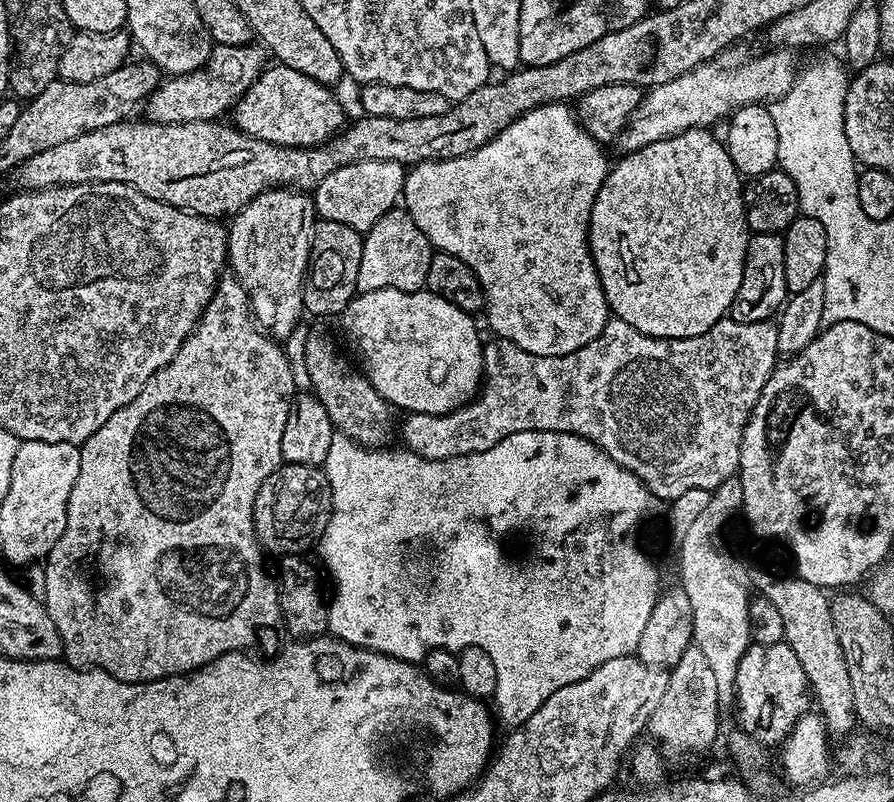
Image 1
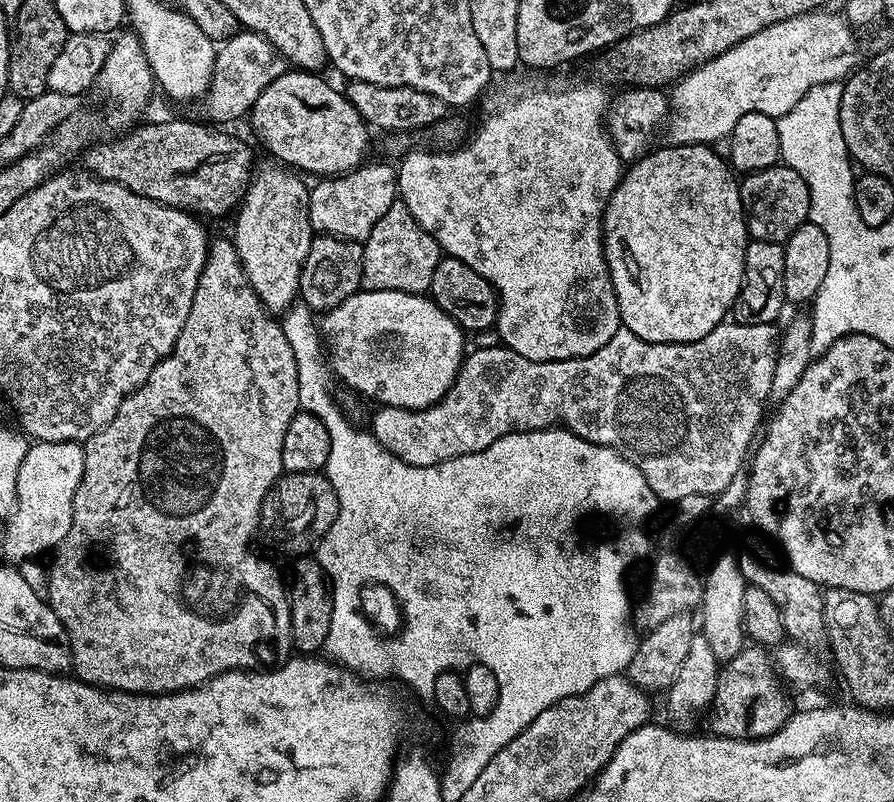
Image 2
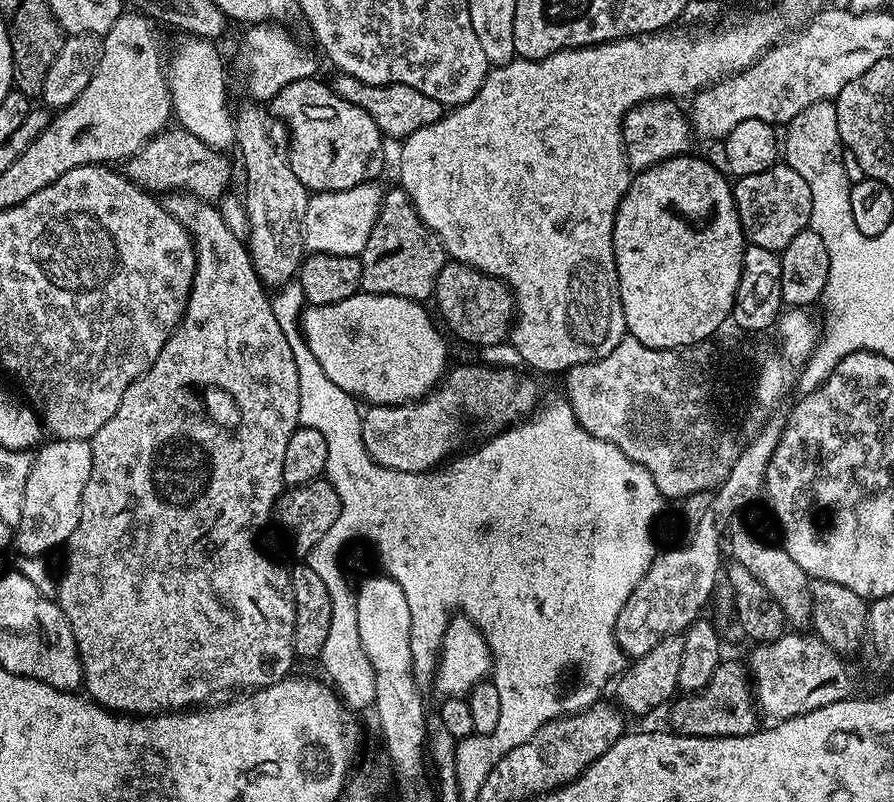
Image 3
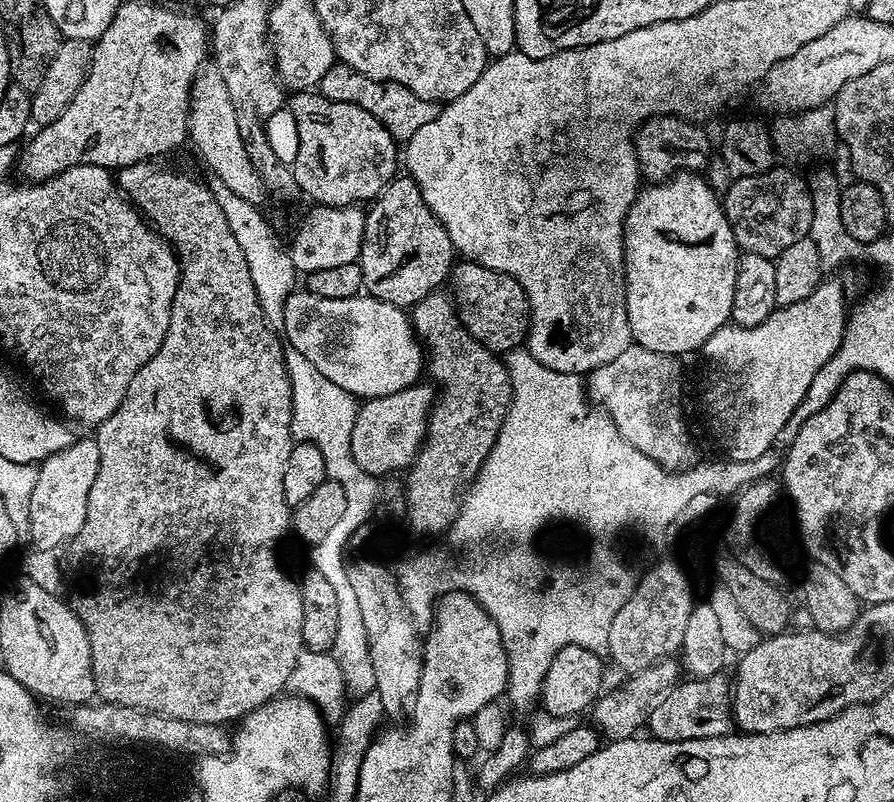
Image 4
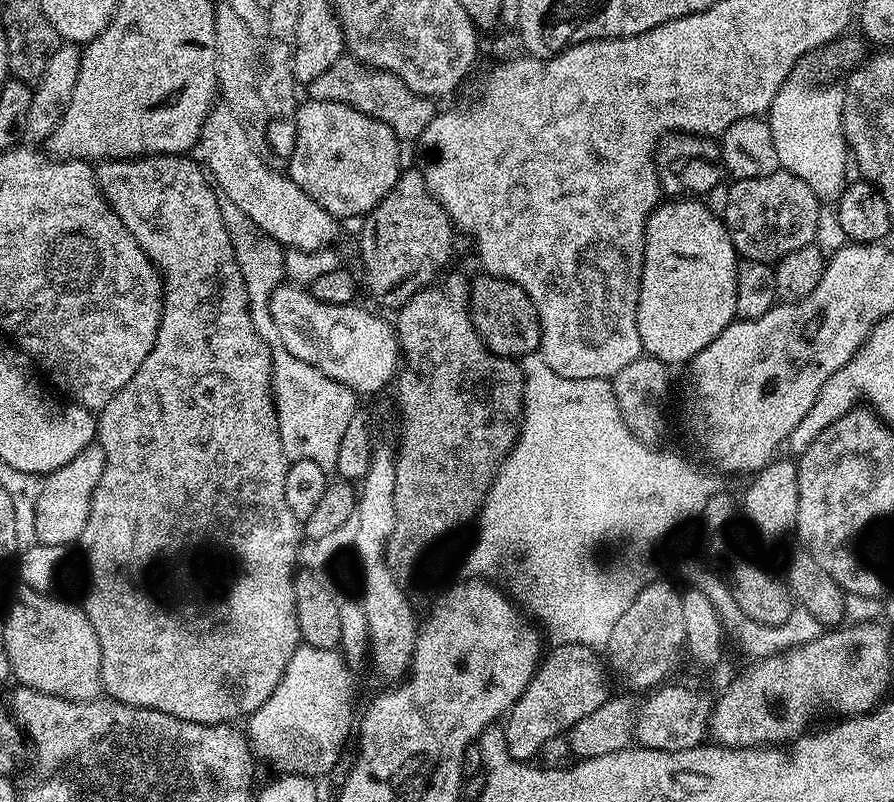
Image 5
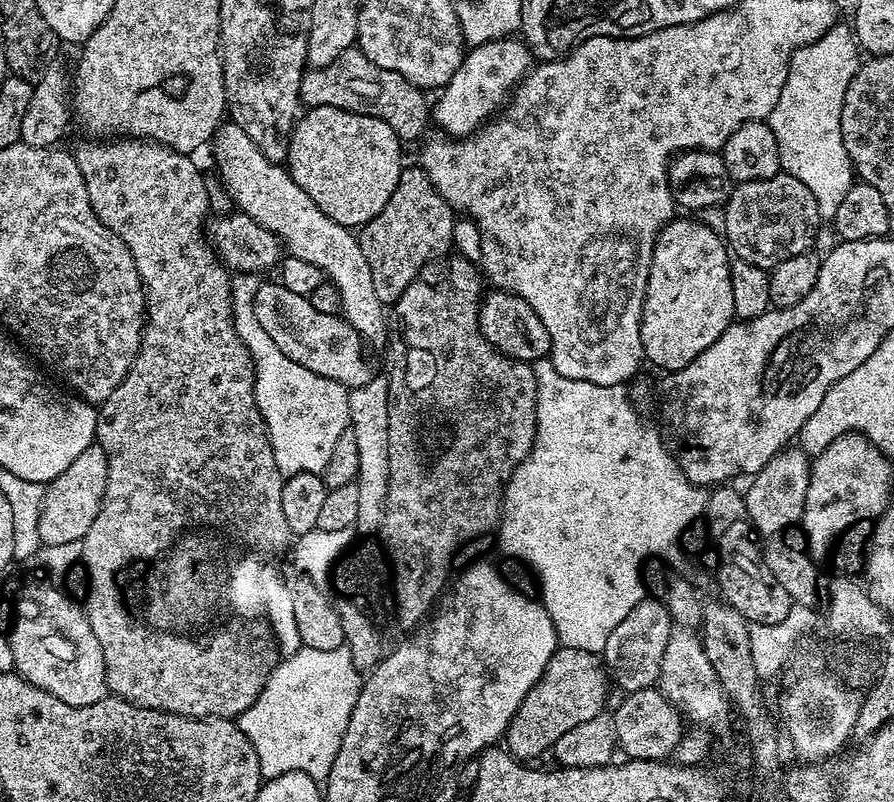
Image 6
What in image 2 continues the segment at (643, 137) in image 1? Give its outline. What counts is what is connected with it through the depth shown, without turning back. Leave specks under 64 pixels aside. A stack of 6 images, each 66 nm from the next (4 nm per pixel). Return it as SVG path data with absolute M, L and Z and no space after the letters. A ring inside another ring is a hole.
M828 11L804 12L774 26L766 26L758 30L758 34L738 42L721 56L715 56L714 59L707 60L706 63L679 77L674 84L676 89L670 92L671 143L712 146L717 143L715 140L727 141L734 126L738 126L738 118L744 117L745 114L757 112L779 118L782 114L794 110L798 101L814 86L834 84L851 76L861 63L860 44L856 41L857 33L843 15L836 13L835 16Z

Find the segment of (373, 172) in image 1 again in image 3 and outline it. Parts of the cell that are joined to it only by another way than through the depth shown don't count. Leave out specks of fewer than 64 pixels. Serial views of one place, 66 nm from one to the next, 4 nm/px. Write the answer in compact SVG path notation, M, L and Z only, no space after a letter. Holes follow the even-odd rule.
M365 182L358 186L350 186L350 190L311 193L303 220L305 253L325 252L339 256L360 256L363 253L366 242L370 238L370 230L374 230L374 222L380 213L380 204L384 201L385 189L372 183Z

